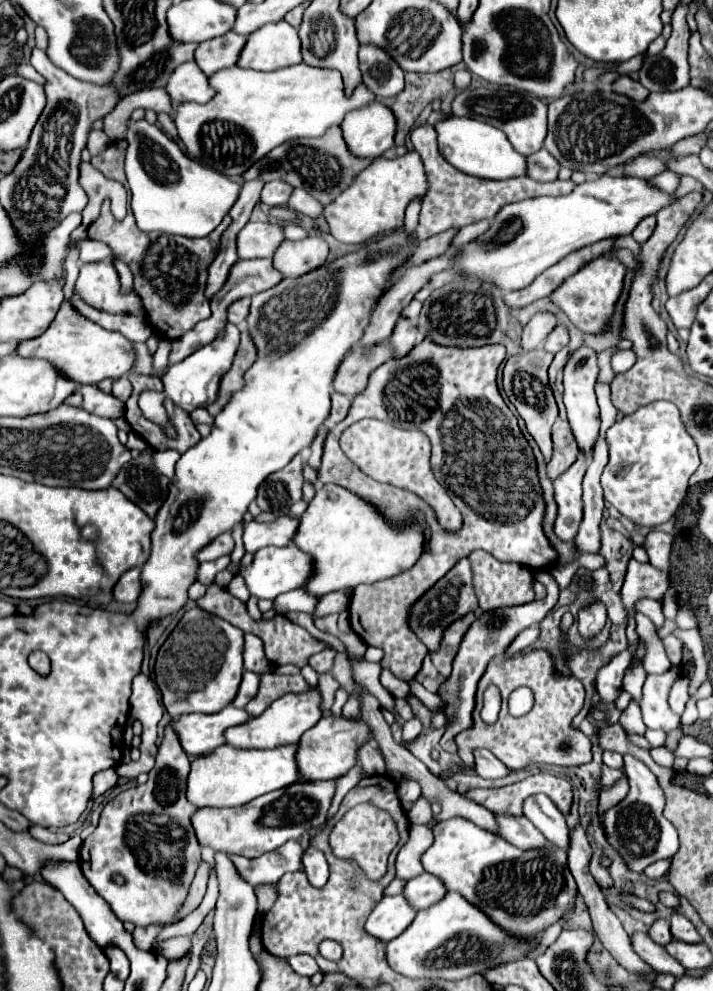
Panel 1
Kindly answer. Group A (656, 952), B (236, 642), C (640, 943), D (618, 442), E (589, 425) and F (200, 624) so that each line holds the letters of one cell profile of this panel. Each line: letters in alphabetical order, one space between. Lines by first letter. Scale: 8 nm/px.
A C
B F
D
E

